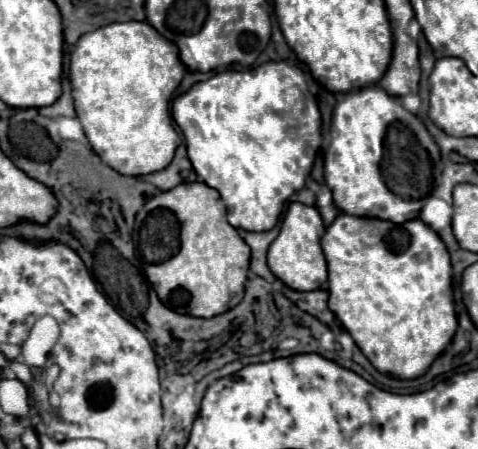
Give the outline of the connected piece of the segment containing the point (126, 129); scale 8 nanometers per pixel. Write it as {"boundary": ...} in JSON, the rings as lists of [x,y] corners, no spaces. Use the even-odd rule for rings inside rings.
{"boundary":[[[116,22],[80,36],[70,56],[70,82],[78,120],[94,152],[110,168],[124,176],[146,176],[164,170],[180,144],[172,118],[170,101],[175,94],[186,66],[180,62],[178,48],[162,38],[148,22]]]}

